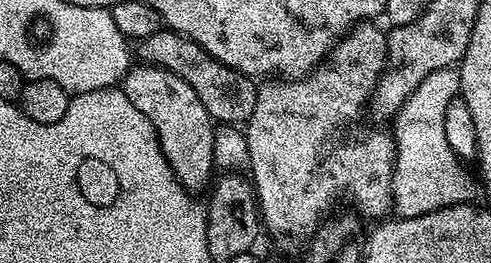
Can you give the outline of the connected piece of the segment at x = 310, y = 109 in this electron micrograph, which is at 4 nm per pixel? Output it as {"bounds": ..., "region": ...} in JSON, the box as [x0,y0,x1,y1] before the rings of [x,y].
{"bounds":[242,21,396,239],"region":[[[365,21],[356,24],[347,35],[342,36],[335,47],[328,52],[325,60],[320,66],[315,67],[313,71],[307,75],[299,77],[268,77],[263,80],[256,88],[256,100],[254,101],[254,109],[250,113],[246,126],[243,128],[242,134],[246,141],[246,149],[248,150],[247,170],[252,170],[250,174],[250,182],[256,193],[256,201],[260,208],[260,217],[263,226],[272,235],[277,235],[280,239],[304,239],[316,234],[316,230],[320,228],[320,224],[329,218],[332,206],[339,199],[344,199],[349,195],[352,203],[361,211],[359,214],[365,220],[380,221],[385,218],[393,210],[392,202],[392,178],[394,177],[394,169],[396,168],[396,140],[391,134],[388,135],[384,131],[376,131],[369,137],[365,143],[340,143],[340,130],[348,127],[360,114],[364,111],[364,106],[369,106],[372,99],[372,90],[376,88],[376,83],[380,79],[381,73],[384,71],[388,61],[388,36],[385,28],[375,27],[377,24],[372,21]]]}

